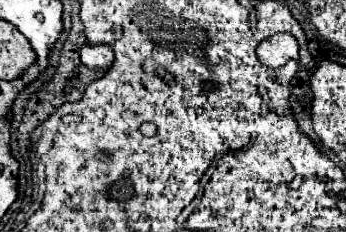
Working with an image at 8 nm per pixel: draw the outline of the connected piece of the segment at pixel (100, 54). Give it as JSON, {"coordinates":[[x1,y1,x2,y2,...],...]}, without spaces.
{"coordinates":[[82,46,80,60,88,68,106,68,106,46]]}

